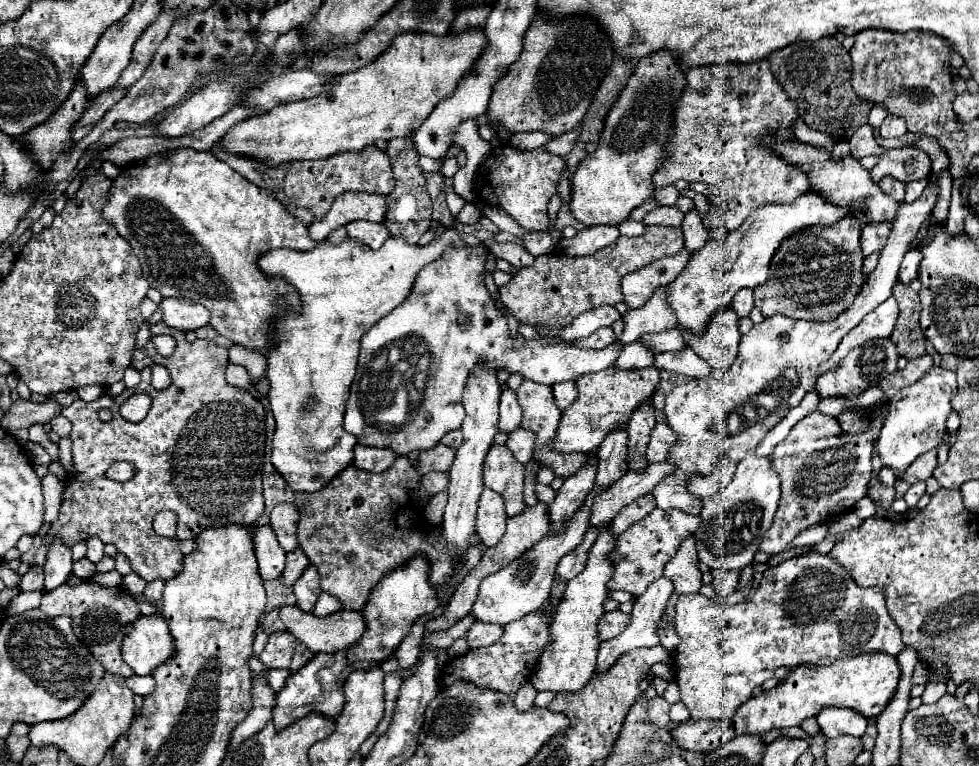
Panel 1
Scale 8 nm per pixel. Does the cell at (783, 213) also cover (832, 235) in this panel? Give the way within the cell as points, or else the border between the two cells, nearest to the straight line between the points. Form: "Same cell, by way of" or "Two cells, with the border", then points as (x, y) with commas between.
Two cells, with the border (770, 267), (777, 248), (783, 243), (783, 240), (795, 235), (795, 232), (816, 225), (822, 227), (830, 226), (836, 224), (845, 216), (853, 216)

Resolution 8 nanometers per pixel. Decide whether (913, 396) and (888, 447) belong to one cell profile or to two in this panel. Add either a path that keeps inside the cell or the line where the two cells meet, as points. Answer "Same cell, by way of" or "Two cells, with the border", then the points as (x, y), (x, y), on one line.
Same cell, by way of (899, 422)

